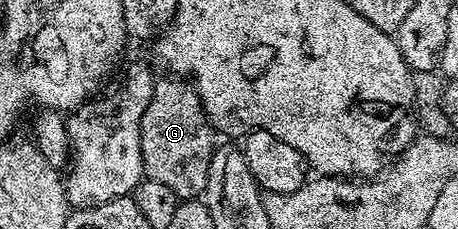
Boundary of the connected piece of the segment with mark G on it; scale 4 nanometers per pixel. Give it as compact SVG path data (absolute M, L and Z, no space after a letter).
M181 77L158 78L141 122L141 156L144 178L171 188L178 200L201 199L205 194L215 132L209 124L197 88Z

